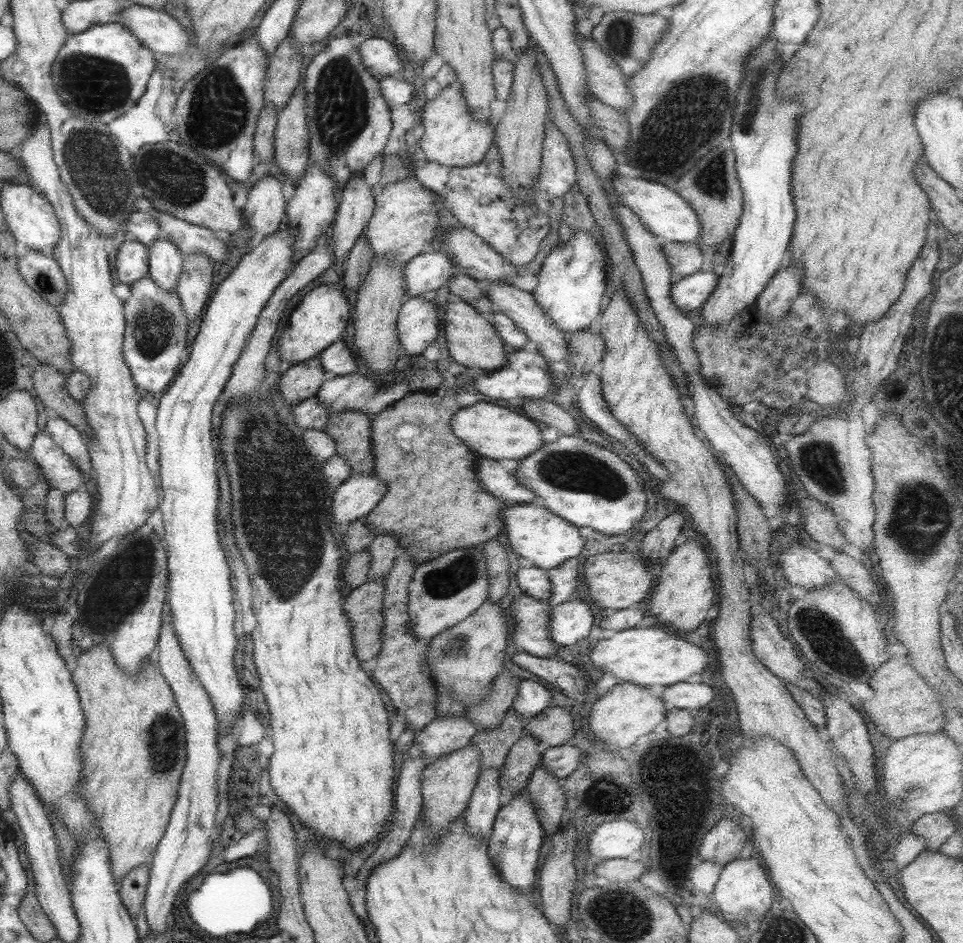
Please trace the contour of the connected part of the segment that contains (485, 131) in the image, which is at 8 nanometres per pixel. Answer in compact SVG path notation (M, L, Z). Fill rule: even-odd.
M445 63L440 67L433 80L441 86L441 90L421 108L420 124L423 126L423 133L419 136L418 143L429 162L451 168L468 167L479 163L483 154L493 144L493 131L489 121L477 121L471 117L461 94L461 83L456 81L456 73Z

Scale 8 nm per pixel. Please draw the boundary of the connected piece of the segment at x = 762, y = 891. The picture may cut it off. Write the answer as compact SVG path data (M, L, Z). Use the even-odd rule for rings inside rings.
M737 858L723 865L714 884L710 902L719 914L727 912L736 922L746 924L751 918L761 919L773 902L775 888L767 877L765 867L757 858Z

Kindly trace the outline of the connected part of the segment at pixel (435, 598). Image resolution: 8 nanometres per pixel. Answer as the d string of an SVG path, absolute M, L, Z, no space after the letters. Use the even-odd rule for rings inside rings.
M495 538L484 544L477 544L447 552L431 561L414 567L407 588L407 613L409 631L427 641L446 628L463 620L485 599L499 600L509 586L509 562L503 544Z

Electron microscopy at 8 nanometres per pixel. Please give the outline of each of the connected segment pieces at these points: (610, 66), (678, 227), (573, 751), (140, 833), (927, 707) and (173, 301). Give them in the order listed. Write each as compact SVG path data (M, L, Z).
M575 34L575 39L583 57L585 87L589 94L607 106L627 110L631 106L631 93L625 83L628 78L620 73L617 63L593 40L585 40L579 34Z
M615 174L611 178L611 185L619 200L625 207L631 209L639 221L657 237L659 241L671 243L693 243L699 236L699 217L674 189L663 184L655 184L649 180L639 180L628 176Z
M566 743L558 747L546 747L546 749L542 747L541 751L542 758L538 766L543 766L546 772L554 774L559 782L564 782L581 761L581 752L576 746Z
M92 644L89 649L76 653L76 658L76 667L70 677L85 719L79 740L82 778L78 785L78 796L94 815L94 826L107 843L111 875L115 884L118 884L121 877L137 865L150 864L155 847L169 821L185 763L182 718L169 685L149 661L141 665L137 675L129 677L117 667L105 644Z
M906 655L888 657L883 664L875 668L867 684L873 692L873 697L858 702L856 706L861 706L879 732L890 740L917 733L934 733L943 726L945 717L939 697L935 695L931 685L909 665Z
M147 277L137 280L129 285L129 298L122 302L122 312L124 315L125 328L122 338L122 356L125 366L129 372L135 386L145 390L152 399L160 395L173 382L173 376L181 364L181 358L186 356L186 334L187 327L191 325L186 320L177 296L172 292L164 292L155 286Z

